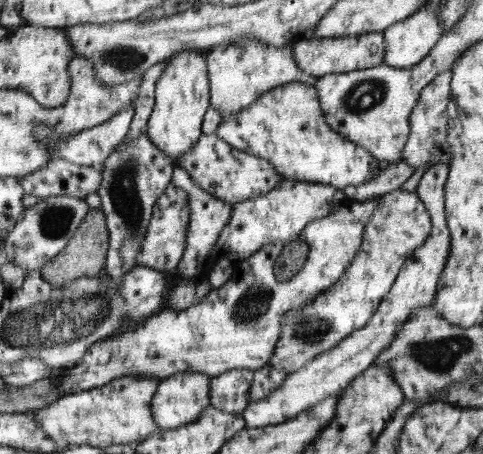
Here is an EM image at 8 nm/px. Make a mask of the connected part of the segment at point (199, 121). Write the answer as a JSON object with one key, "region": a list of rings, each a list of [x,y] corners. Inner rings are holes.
{"region":[[[189,48],[166,60],[167,67],[155,86],[155,105],[147,122],[150,141],[176,164],[179,156],[198,143],[204,133],[202,125],[211,106],[208,52]]]}

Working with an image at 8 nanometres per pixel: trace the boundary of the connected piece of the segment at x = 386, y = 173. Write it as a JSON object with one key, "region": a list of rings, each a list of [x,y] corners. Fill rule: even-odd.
{"region":[[[397,160],[389,163],[388,168],[379,172],[376,178],[358,186],[345,186],[342,191],[347,196],[348,203],[351,201],[362,203],[399,189],[415,171],[414,166],[408,166],[403,160]]]}

